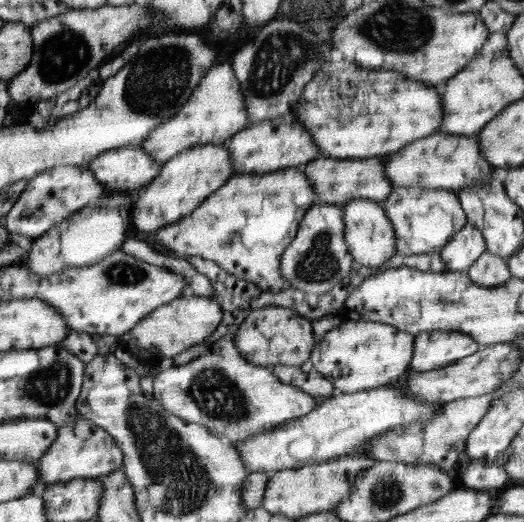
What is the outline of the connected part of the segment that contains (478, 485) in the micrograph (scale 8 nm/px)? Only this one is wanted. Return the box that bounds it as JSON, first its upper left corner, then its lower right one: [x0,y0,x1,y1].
[461,461,508,492]

